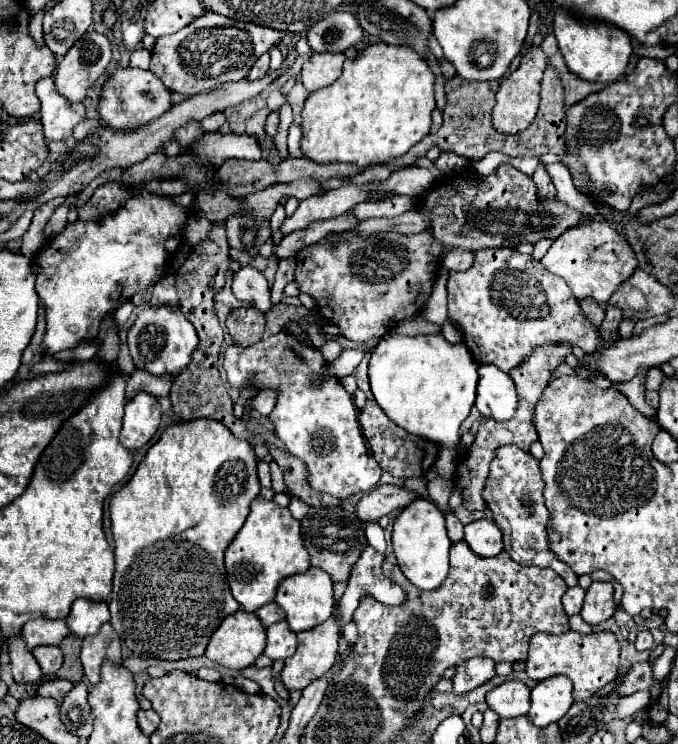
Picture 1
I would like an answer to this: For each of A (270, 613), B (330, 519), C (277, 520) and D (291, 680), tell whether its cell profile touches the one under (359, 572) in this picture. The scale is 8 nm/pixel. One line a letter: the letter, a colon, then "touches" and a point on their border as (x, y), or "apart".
A: apart
B: touches (355, 562)
C: apart
D: touches (338, 617)

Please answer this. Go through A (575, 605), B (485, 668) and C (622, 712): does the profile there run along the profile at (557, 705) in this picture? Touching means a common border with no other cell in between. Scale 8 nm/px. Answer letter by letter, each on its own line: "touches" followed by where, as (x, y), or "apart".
A: apart
B: apart
C: apart

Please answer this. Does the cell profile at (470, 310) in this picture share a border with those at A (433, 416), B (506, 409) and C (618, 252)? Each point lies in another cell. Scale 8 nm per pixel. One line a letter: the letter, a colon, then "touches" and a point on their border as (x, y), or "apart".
A: touches (470, 353)
B: touches (495, 366)
C: touches (561, 278)

